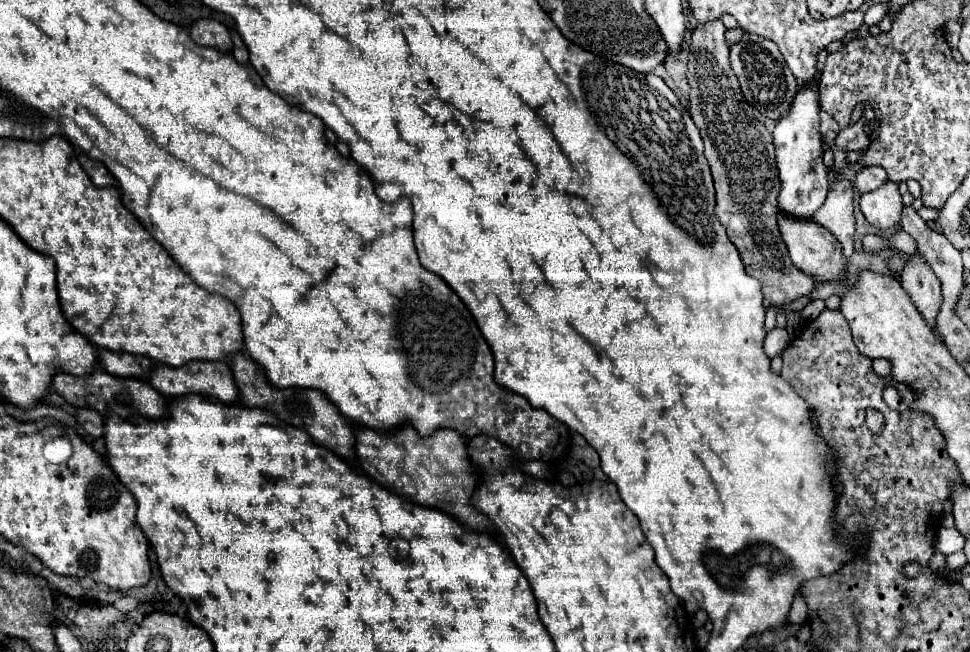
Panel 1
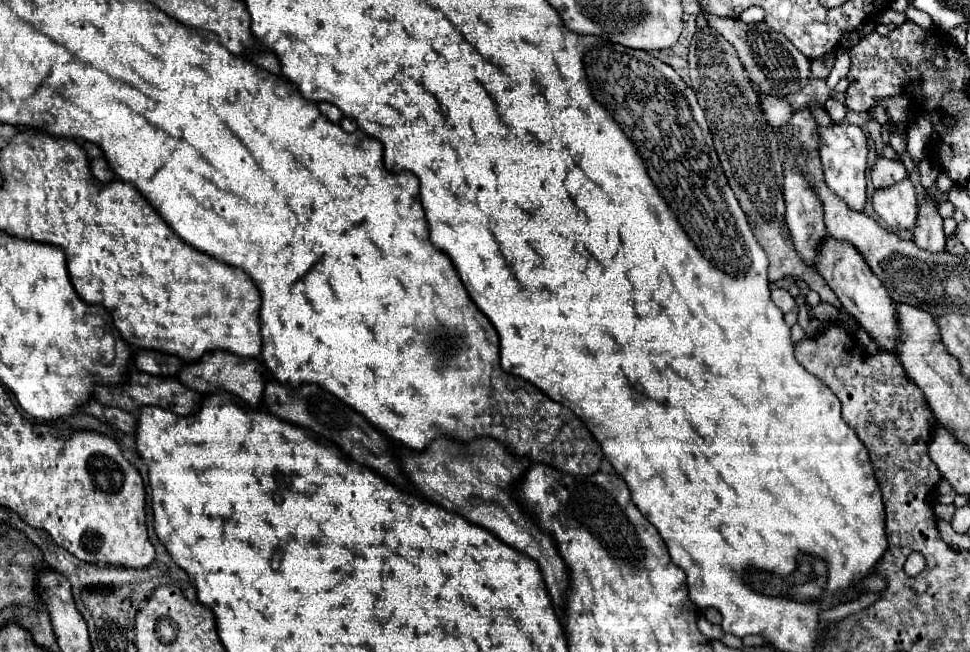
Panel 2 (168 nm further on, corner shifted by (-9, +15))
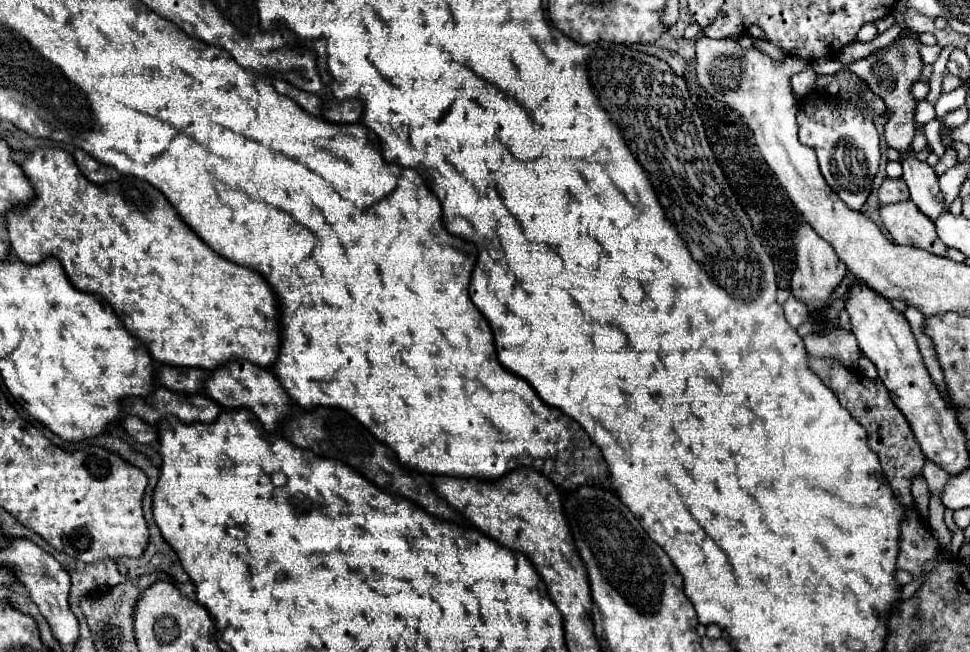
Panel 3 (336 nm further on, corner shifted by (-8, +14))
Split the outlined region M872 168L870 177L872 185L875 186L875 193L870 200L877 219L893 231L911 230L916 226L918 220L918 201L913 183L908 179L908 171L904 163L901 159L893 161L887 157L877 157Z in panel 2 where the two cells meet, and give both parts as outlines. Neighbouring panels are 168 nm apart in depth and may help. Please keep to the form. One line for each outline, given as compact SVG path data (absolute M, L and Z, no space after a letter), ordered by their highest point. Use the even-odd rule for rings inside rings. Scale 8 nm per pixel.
M877 157L875 165L872 166L870 177L875 188L889 188L898 181L908 178L908 171L902 160Z
M906 178L889 188L875 188L870 199L877 219L893 231L911 230L916 226L918 201L911 182Z

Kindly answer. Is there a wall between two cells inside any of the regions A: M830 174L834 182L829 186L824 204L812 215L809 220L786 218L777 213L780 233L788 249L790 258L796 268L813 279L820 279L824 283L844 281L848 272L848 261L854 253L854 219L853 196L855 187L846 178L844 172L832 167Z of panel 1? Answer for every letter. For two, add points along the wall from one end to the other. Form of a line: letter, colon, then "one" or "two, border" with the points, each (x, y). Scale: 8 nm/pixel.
A: two, border (810, 219), (818, 223), (833, 236), (841, 246), (842, 255), (846, 259)

